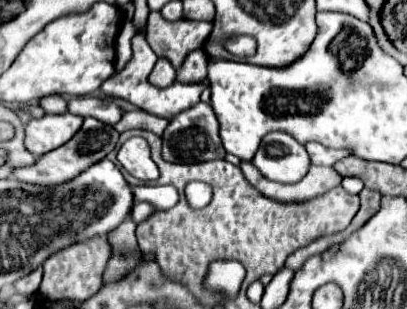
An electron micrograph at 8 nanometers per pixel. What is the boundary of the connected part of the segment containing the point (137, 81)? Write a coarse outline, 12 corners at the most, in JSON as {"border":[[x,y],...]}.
{"border":[[142,33],[132,59],[100,88],[152,115],[172,119],[194,107],[208,83],[168,89],[148,83],[158,57]]}

